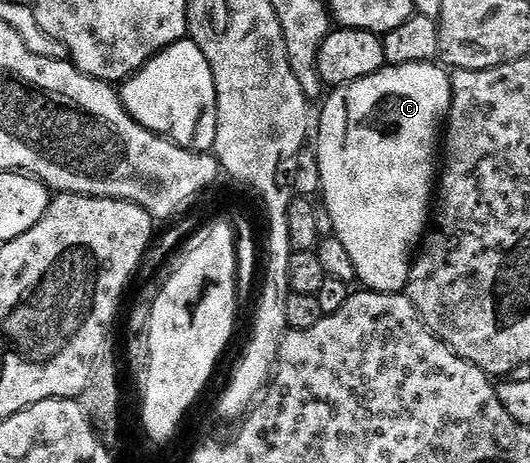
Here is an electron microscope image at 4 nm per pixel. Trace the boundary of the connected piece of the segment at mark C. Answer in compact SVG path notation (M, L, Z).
M436 62L401 66L385 65L383 70L352 82L349 86L335 87L323 102L324 111L320 114L320 135L316 138L314 149L318 156L318 168L322 168L320 185L322 199L324 198L322 206L329 210L330 218L333 220L333 235L338 240L342 240L350 260L354 260L356 277L361 287L376 290L379 294L399 294L408 285L413 261L426 237L426 231L430 226L430 215L434 210L434 191L438 186L438 155L442 150L442 131L445 129L448 109L452 103L452 80L449 71Z

